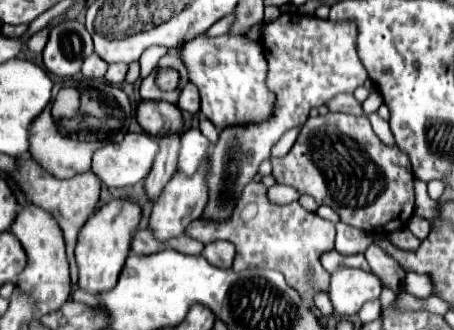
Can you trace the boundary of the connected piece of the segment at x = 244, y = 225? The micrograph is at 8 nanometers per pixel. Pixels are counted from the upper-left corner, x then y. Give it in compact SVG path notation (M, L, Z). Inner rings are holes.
M250 182L244 188L244 198L240 198L240 206L236 206L236 214L232 222L224 226L212 226L212 222L192 222L186 230L188 236L200 240L202 244L210 244L216 240L228 240L236 246L234 270L246 268L272 268L280 270L286 276L286 282L300 292L304 300L312 300L312 292L328 290L330 274L320 264L320 254L334 248L334 224L320 218L314 212L308 212L300 206L300 202L290 204L274 204L268 200L268 188L262 182Z

